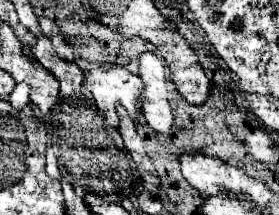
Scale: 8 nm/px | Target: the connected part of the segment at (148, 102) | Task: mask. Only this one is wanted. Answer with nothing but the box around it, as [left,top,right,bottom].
[138,53,172,135]

